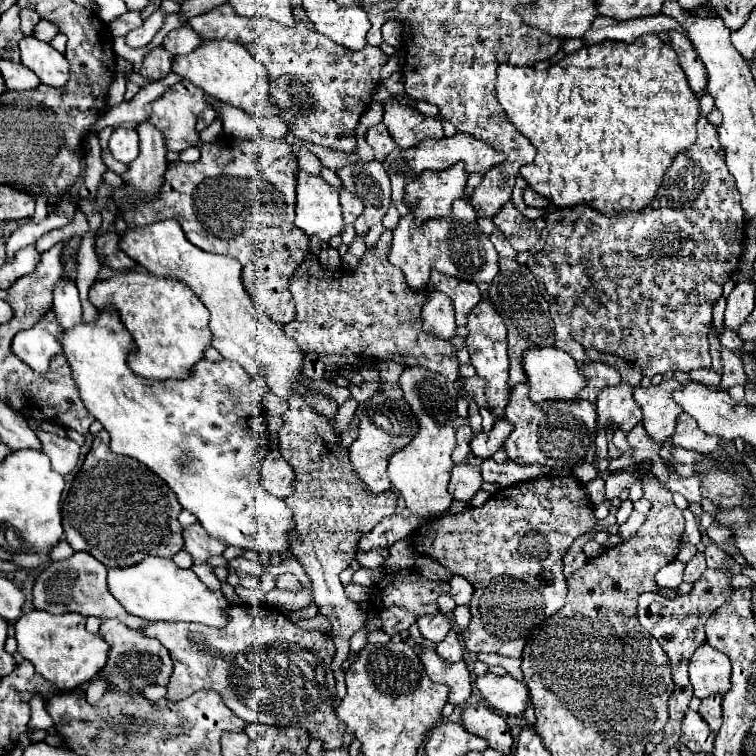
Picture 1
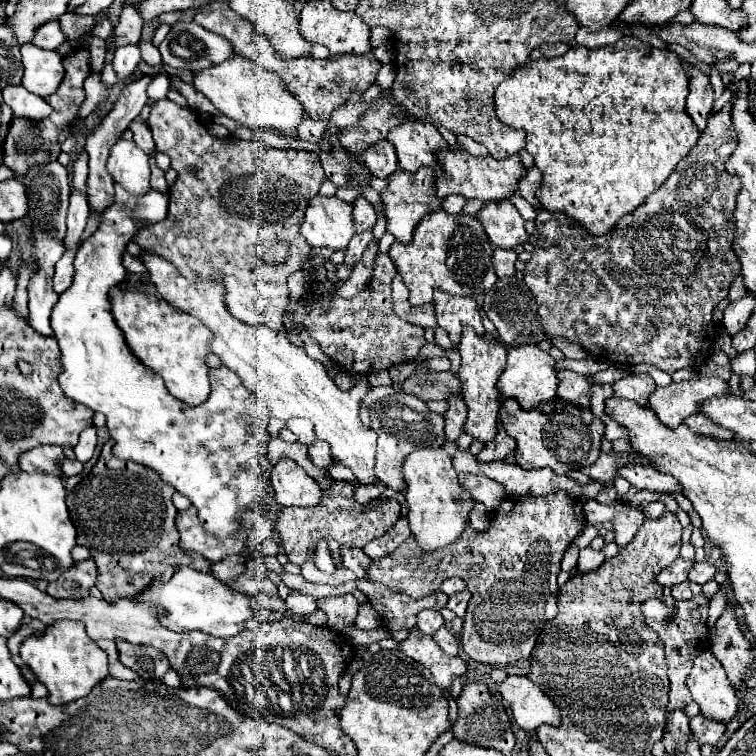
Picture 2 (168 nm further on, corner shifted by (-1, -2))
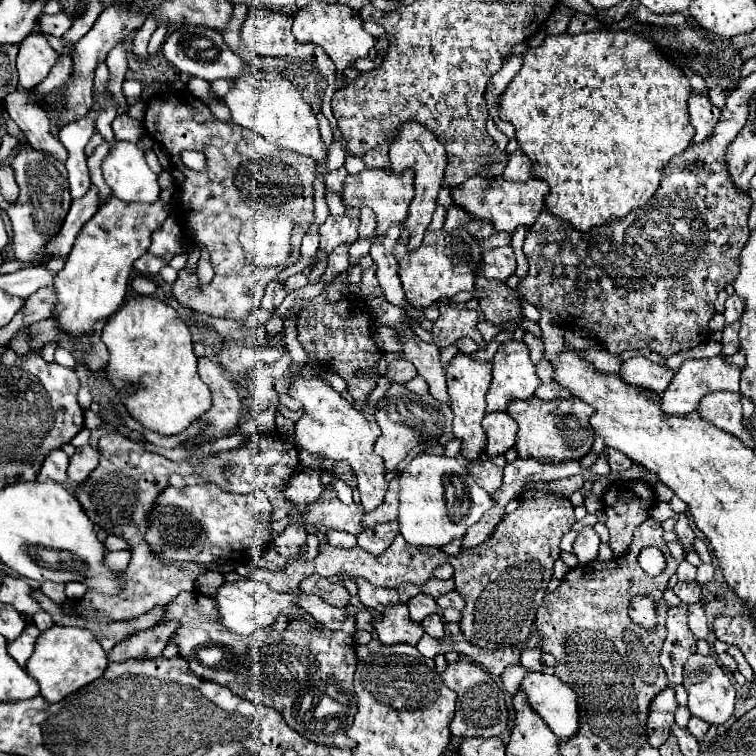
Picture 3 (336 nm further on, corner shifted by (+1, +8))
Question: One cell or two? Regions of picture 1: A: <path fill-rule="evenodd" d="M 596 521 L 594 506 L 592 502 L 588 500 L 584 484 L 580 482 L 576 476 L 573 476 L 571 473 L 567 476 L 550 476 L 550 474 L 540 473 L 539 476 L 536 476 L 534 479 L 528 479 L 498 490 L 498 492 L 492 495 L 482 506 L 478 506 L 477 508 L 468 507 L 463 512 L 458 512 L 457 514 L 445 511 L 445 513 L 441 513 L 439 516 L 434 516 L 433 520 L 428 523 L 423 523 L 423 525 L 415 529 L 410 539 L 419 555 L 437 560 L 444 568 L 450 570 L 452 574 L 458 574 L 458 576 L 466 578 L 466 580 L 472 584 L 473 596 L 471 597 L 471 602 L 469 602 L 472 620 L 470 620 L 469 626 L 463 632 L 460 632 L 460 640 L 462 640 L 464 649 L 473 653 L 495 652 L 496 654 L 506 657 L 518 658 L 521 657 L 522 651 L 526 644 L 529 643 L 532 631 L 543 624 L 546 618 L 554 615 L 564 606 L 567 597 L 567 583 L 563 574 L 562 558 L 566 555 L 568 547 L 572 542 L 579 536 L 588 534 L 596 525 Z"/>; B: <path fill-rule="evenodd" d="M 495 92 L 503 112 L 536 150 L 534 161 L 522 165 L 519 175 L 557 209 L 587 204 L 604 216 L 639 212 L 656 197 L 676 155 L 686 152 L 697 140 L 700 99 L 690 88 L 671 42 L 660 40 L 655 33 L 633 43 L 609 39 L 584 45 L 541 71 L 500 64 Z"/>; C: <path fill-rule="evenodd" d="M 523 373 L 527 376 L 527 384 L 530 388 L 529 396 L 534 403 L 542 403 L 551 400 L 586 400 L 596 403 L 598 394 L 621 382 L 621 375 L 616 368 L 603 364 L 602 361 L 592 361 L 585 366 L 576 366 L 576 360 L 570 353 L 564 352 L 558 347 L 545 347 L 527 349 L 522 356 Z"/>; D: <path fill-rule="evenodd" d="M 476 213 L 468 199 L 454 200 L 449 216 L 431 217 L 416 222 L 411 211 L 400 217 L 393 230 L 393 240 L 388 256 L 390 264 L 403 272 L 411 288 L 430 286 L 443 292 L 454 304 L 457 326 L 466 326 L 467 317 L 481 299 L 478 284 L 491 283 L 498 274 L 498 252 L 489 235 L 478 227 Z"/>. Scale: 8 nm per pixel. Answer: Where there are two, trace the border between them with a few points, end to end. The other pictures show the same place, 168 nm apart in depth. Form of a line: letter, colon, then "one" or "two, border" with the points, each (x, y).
A: one
B: one
C: two, border (579, 368), (579, 371), (586, 379), (586, 384), (578, 392), (578, 398)
D: two, border (430, 285), (429, 273), (433, 269), (445, 275), (473, 281), (477, 285)

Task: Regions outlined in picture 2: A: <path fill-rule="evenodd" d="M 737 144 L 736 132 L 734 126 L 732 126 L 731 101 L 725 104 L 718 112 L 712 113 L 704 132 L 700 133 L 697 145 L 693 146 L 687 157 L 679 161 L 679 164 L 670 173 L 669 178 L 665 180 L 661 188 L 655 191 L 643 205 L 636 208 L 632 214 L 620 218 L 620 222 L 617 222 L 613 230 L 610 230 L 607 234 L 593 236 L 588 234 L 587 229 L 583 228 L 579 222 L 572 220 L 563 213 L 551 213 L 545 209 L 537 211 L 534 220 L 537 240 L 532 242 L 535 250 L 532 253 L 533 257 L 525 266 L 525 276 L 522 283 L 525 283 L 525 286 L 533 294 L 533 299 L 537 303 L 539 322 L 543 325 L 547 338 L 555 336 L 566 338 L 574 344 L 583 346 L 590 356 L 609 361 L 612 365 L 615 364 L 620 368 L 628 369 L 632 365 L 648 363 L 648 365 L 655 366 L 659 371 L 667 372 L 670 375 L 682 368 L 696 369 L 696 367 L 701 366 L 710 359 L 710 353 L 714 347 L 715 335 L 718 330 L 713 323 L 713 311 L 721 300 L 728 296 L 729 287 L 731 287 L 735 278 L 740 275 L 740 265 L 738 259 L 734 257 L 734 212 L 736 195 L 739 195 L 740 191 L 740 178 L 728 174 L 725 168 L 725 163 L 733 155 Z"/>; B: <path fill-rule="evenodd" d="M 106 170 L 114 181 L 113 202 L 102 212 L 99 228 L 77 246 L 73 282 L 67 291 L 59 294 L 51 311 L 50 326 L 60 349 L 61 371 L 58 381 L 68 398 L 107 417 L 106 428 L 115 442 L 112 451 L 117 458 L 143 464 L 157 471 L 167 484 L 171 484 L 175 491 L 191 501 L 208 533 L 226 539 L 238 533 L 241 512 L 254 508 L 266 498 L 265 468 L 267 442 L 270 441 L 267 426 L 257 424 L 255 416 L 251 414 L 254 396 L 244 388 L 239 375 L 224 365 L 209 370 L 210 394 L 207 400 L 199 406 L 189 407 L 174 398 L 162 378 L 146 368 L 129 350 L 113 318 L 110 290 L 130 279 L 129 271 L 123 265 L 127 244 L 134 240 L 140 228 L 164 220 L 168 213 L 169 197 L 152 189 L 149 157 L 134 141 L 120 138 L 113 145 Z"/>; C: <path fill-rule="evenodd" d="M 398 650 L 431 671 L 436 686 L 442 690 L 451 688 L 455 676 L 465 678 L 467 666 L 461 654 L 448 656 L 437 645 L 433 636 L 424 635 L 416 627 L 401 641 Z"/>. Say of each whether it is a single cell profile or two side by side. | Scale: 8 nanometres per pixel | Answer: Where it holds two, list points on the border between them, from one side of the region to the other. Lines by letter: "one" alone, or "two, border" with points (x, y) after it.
A: one
B: two, border (114, 183), (118, 183), (134, 195), (145, 194), (151, 189)
C: one

